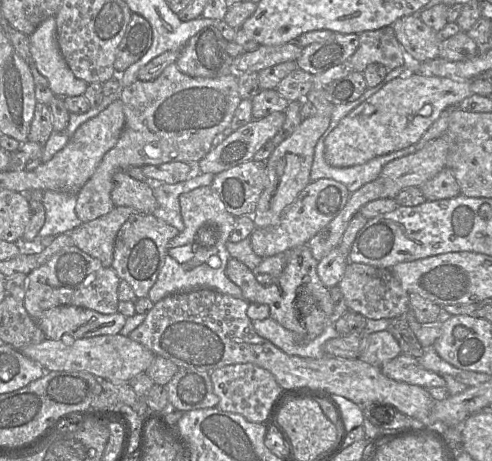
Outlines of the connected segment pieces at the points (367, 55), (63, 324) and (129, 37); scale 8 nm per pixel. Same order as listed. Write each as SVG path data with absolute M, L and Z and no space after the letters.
M392 26L364 31L358 35L359 46L349 58L354 71L363 72L372 63L382 64L392 70L409 61Z
M62 305L45 311L36 322L46 338L76 340L120 334L126 319L118 312L101 314L87 308Z
M132 14L125 35L117 48L114 61L116 75L123 73L150 49L153 30L150 23L138 14Z

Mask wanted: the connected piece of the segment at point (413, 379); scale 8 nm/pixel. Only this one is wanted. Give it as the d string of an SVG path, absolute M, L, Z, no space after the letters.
M401 353L396 358L382 364L380 370L390 379L425 389L446 387L443 377L425 369L418 359Z

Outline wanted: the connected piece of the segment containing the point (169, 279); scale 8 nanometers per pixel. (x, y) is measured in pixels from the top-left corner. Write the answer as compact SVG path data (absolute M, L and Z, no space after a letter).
M202 186L183 193L179 202L184 230L168 243L163 267L149 290L148 298L156 303L174 293L209 288L243 299L241 289L226 275L226 267L231 258L226 244L237 218L227 211L220 196L211 186Z

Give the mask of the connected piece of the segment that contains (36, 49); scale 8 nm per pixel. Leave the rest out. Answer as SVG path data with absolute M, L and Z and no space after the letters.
M55 16L43 21L29 36L29 47L32 59L37 70L48 80L48 87L55 96L81 96L85 93L88 84L86 81L77 78L65 62L57 43L57 29Z

